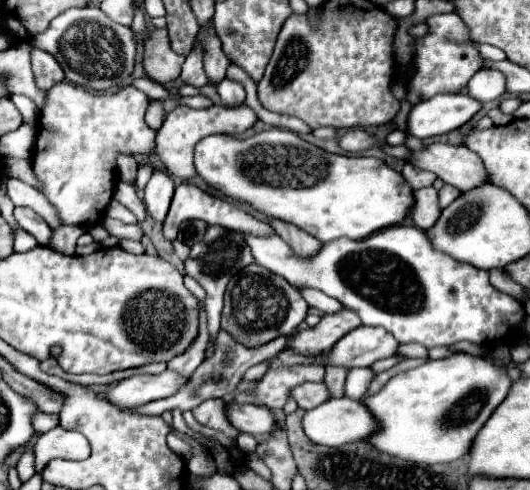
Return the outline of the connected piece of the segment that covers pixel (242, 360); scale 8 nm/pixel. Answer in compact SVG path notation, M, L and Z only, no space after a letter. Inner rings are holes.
M219 334L217 336L217 344L215 344L215 354L205 362L201 364L195 374L191 376L191 380L187 382L187 386L183 386L177 394L169 396L169 398L163 398L163 400L157 400L157 402L151 402L147 406L141 406L137 410L131 410L131 412L139 412L139 414L151 414L151 416L161 416L165 410L173 410L173 408L181 408L181 410L193 410L195 406L199 406L201 402L209 400L209 398L223 398L227 394L231 394L237 384L241 382L241 376L245 374L247 368L271 358L273 354L277 354L281 348L287 346L291 336L281 336L281 338L275 338L271 340L269 344L265 346L259 346L259 348L247 348L247 346L241 346L239 342L233 342L233 338L229 334Z

